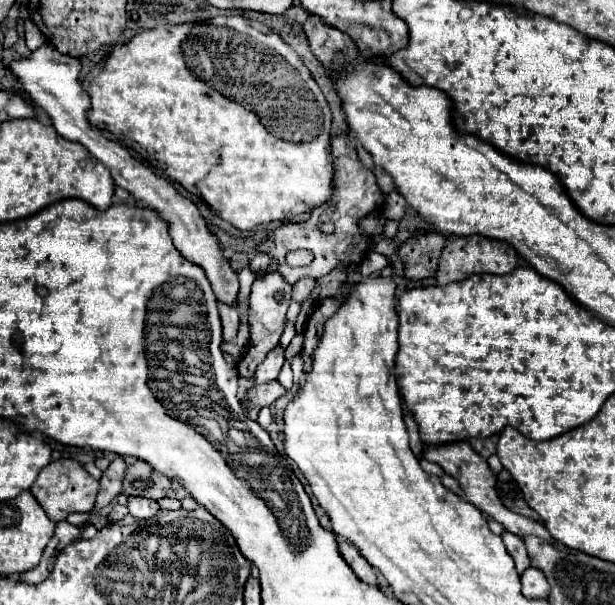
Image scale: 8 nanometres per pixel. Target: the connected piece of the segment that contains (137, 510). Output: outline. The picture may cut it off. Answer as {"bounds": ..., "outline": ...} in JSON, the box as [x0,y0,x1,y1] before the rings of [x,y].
{"bounds":[127,496,159,520],"outline":[[[131,496],[127,500],[127,508],[129,508],[129,514],[139,518],[139,520],[145,520],[145,518],[151,518],[153,514],[157,514],[159,506],[155,500],[149,500],[149,498],[141,498],[141,496]]]}

